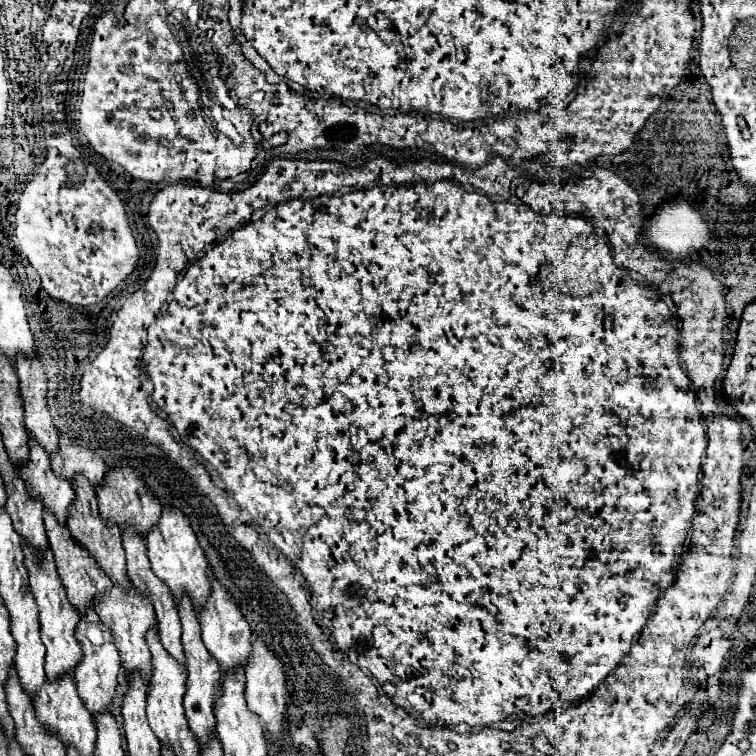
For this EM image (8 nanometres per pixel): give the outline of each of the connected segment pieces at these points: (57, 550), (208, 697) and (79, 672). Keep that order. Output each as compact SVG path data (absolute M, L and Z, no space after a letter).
M49 509L43 511L43 519L45 519L47 537L49 537L53 555L55 555L55 563L57 563L59 577L61 577L65 589L67 589L67 597L69 597L69 601L77 607L77 611L83 613L89 605L93 605L95 595L101 593L101 591L111 589L113 583L111 583L111 579L101 571L101 567L99 567L97 561L91 557L91 553L87 553L87 549L83 549L83 547L75 541L75 537L73 537L71 531L67 529L67 525L61 525Z
M181 597L179 601L179 615L181 615L181 623L183 623L183 635L181 635L181 645L187 657L187 693L183 699L185 705L185 715L189 719L189 727L195 733L199 745L207 745L209 735L215 733L215 715L213 715L213 703L219 697L219 677L221 677L221 669L219 663L215 661L215 657L207 651L207 647L203 645L201 639L201 625L199 625L199 617L193 609L193 603L189 597Z
M89 607L83 615L81 621L75 629L75 639L83 651L83 657L79 659L79 665L75 667L75 681L77 681L77 691L79 697L83 699L83 703L87 705L87 709L91 713L99 713L99 711L107 711L117 687L117 673L121 667L121 657L117 647L111 641L111 629L107 629L107 625L103 625L95 613L93 607Z

